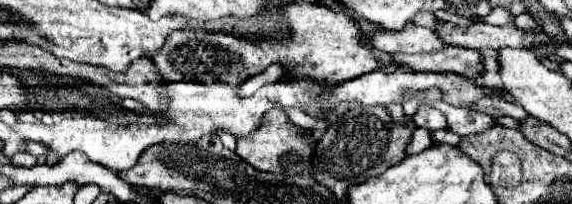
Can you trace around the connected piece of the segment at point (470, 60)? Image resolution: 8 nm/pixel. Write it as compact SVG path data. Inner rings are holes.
M446 47L434 55L392 55L394 63L408 65L414 71L454 71L468 79L480 79L482 53L462 47Z

